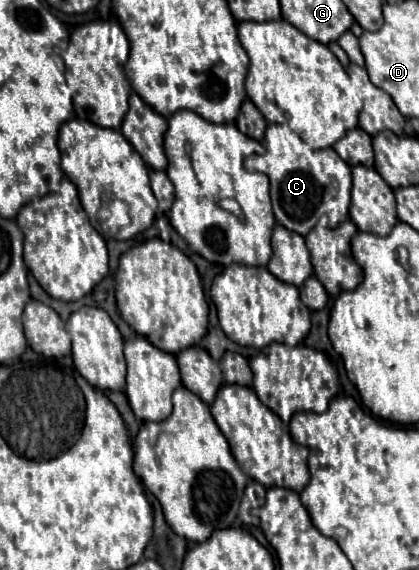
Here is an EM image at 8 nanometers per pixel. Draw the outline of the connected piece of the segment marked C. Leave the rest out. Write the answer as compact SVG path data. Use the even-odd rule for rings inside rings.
M268 124L264 148L266 154L254 158L248 168L264 172L270 178L272 208L282 226L306 236L322 216L328 218L330 228L336 228L348 218L352 188L350 166L344 160L338 160L338 154L332 148L312 150L296 132L286 128L286 124Z

